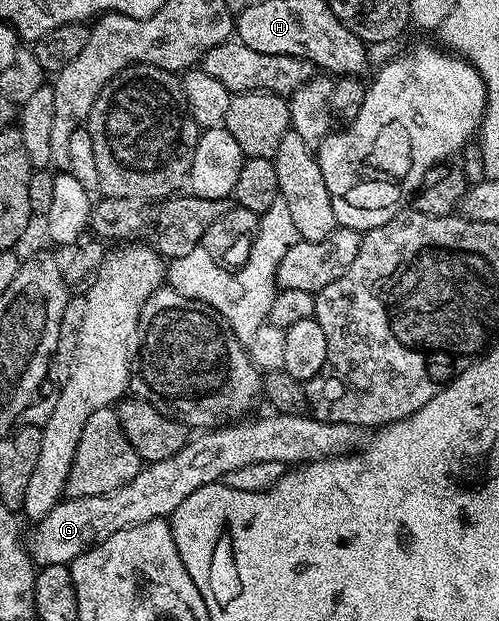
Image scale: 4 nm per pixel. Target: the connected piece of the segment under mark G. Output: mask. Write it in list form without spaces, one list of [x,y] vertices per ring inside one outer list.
[[[312,414],[268,415],[250,424],[229,422],[194,435],[197,437],[194,440],[192,437],[171,458],[163,458],[154,464],[146,463],[141,472],[127,482],[127,486],[119,486],[119,490],[111,490],[111,494],[62,499],[42,520],[32,525],[33,533],[29,540],[27,536],[29,559],[37,566],[72,565],[76,556],[102,544],[119,530],[172,517],[183,498],[193,494],[199,486],[224,481],[227,474],[241,467],[265,462],[295,466],[310,460],[328,460],[331,456],[352,453],[362,443],[363,432],[356,424],[323,422]]]

